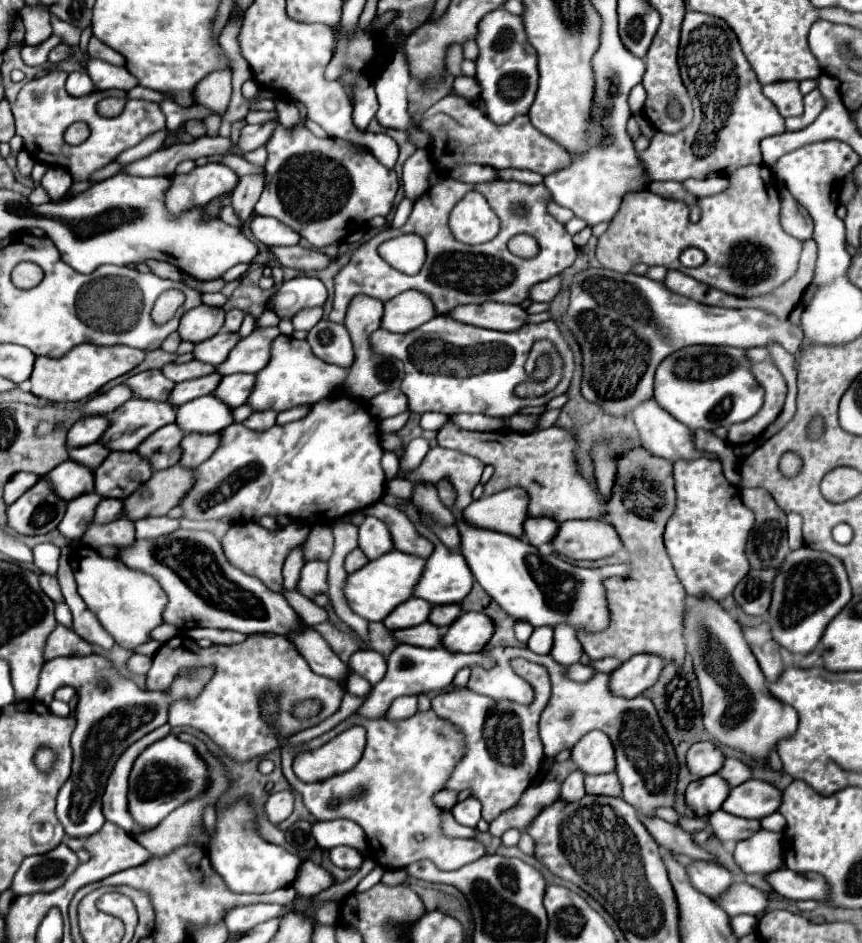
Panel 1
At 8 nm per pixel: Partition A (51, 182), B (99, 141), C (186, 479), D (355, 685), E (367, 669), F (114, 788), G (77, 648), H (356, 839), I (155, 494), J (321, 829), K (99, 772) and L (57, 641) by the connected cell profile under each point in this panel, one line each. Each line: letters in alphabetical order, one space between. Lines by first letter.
A
B
C I
D
E
F
G L
H J
K

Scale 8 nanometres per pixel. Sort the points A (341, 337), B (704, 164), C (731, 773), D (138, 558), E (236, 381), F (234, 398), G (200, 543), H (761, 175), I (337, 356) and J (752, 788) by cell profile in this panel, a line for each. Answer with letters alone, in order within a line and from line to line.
A I
B
C
D G
E F
H
J

